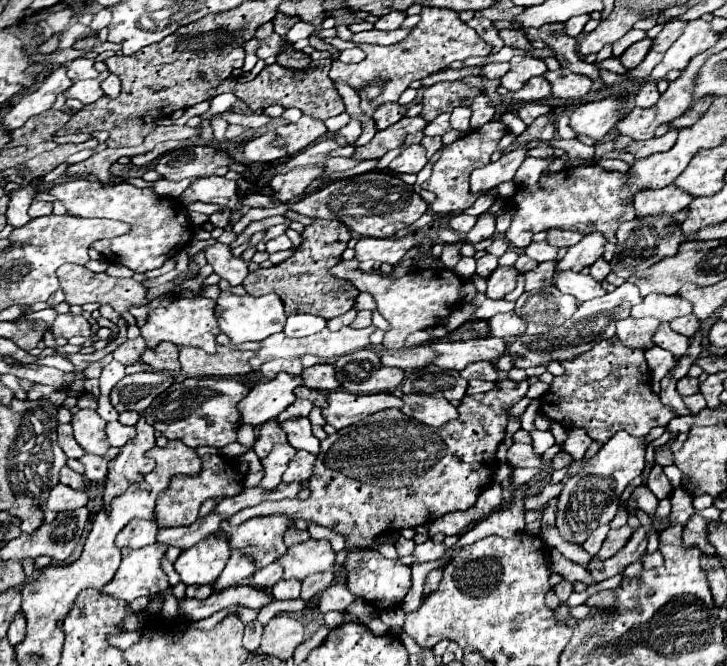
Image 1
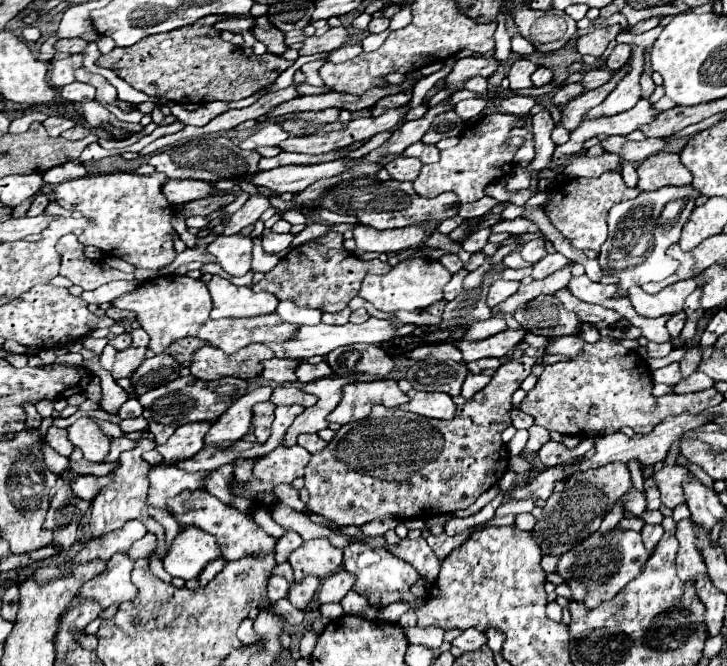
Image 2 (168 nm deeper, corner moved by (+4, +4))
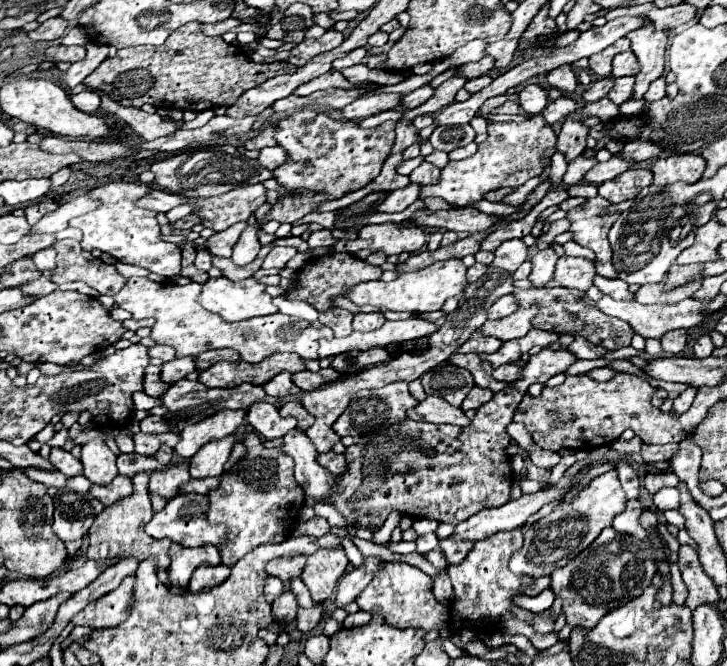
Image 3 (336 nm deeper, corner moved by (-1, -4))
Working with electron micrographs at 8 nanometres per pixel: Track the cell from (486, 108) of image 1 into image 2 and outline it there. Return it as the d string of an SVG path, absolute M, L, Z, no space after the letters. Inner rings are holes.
M475 76L475 78L467 80L467 90L471 90L471 92L475 92L475 94L485 96L485 94L487 94L487 80L485 80L485 78L481 78L481 76Z

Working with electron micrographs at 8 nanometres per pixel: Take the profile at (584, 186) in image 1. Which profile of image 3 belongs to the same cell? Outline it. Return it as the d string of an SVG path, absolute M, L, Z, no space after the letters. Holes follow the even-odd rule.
M602 196L588 198L586 204L572 208L568 220L572 220L570 232L574 232L574 242L590 248L596 254L596 272L604 278L618 278L618 272L612 266L612 250L608 242L608 232L616 222L618 214L606 214L606 202Z

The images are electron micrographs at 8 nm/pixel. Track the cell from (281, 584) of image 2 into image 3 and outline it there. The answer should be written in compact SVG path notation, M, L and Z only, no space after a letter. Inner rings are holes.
M268 576L268 582L264 582L264 598L272 604L274 598L284 590L284 584L280 578L274 578L274 576Z

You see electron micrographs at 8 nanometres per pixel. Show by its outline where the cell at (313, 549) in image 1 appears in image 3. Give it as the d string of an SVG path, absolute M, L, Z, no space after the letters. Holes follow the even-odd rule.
M332 548L332 550L318 550L316 554L308 556L302 582L308 586L314 602L324 602L332 596L338 580L348 568L348 558L344 554L344 548Z

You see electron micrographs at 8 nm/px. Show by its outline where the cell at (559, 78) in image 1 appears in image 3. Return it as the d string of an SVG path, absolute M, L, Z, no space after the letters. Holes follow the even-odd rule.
M626 76L626 78L616 78L616 86L612 88L612 92L608 94L608 98L614 104L622 104L626 100L632 98L632 84L634 84L634 76Z

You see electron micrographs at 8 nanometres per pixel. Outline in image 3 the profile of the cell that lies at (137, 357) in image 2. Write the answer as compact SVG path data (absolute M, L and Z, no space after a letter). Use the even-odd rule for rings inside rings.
M148 366L146 370L146 394L152 398L164 396L164 390L168 390L166 382L160 382L160 366Z

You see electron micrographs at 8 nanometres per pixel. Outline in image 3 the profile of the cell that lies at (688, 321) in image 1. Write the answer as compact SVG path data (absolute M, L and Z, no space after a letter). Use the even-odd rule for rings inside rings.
M674 330L664 334L664 340L660 340L662 350L668 354L680 354L686 346L686 330Z

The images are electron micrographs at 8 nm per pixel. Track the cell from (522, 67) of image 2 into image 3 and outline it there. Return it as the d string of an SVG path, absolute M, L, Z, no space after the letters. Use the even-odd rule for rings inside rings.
M536 84L524 86L524 90L522 90L518 96L520 96L520 106L522 106L522 110L524 110L528 116L540 114L540 112L546 108L546 104L548 104L546 90L544 90L542 86L536 86Z

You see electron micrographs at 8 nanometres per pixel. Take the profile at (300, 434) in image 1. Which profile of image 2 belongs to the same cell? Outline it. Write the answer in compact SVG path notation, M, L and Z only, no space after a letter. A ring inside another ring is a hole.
M301 434L297 438L297 444L303 446L305 450L309 450L311 454L315 454L315 452L319 452L319 450L323 450L327 446L327 442L321 440L317 434Z

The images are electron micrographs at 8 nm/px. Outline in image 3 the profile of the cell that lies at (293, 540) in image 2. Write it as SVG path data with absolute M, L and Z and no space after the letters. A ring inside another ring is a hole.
M294 556L294 558L276 558L272 562L268 562L266 570L270 576L280 578L282 582L290 582L292 578L302 574L302 568L306 564L306 556Z

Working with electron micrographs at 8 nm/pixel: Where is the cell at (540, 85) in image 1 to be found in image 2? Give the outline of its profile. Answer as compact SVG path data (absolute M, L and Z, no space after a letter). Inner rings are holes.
M537 68L537 70L533 72L531 80L533 80L533 86L545 86L547 82L553 80L553 72L551 72L549 68Z

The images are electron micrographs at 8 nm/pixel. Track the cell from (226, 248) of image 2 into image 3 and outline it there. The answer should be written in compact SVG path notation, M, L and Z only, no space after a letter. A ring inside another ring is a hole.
M302 108L292 112L290 116L282 118L276 124L274 140L284 152L288 154L288 162L280 166L278 170L272 172L278 184L282 184L294 198L294 202L278 202L274 204L264 222L248 224L238 238L234 252L232 252L232 262L238 266L244 266L252 262L258 252L260 252L260 242L258 242L258 230L262 224L276 220L280 224L294 224L302 216L310 214L316 210L322 202L326 200L338 200L348 192L354 192L368 182L372 182L380 170L382 164L386 162L392 146L394 146L394 124L392 120L382 122L376 128L362 128L358 122L344 122L344 120L334 120L330 114L320 112L320 110L310 110Z

